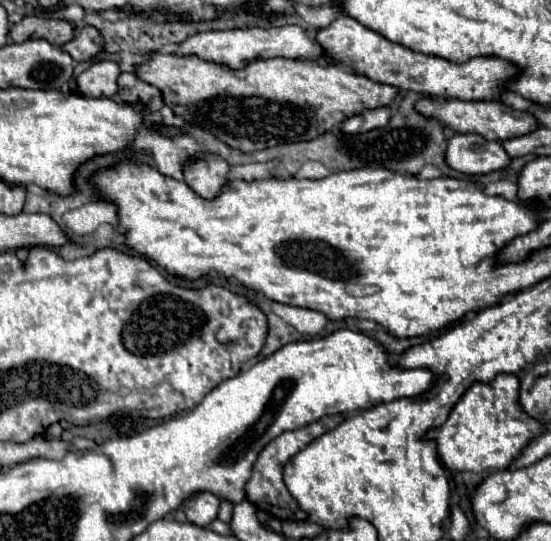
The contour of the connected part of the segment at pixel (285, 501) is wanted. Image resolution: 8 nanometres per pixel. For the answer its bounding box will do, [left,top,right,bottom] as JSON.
[245,415,343,521]

